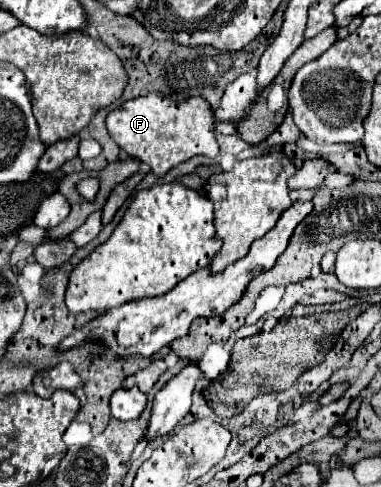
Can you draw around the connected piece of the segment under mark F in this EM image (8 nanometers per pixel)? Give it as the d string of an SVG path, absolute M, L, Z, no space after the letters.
M163 93L141 95L121 103L107 115L107 131L129 157L147 163L157 177L163 177L171 167L195 155L219 155L219 145L213 135L213 111L201 97L171 99Z

